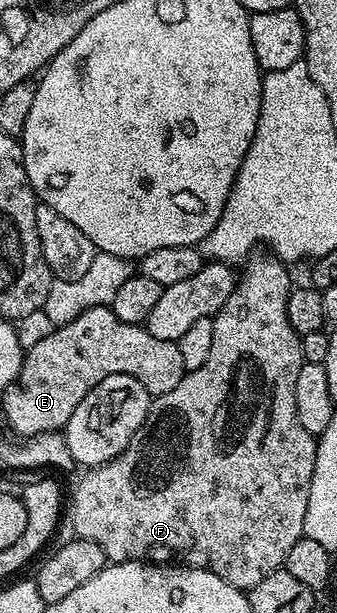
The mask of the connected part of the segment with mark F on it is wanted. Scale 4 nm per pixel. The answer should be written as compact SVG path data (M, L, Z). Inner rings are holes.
M254 256L240 270L237 285L231 291L227 303L212 318L215 336L211 342L211 352L203 367L186 372L184 379L172 391L161 397L153 397L147 419L135 431L131 443L115 459L105 465L92 466L81 477L81 482L73 489L73 506L68 506L67 519L73 524L78 538L95 543L110 562L143 561L146 563L176 563L188 565L190 569L209 569L219 579L231 583L231 587L242 591L253 589L257 583L267 579L275 570L285 564L287 551L303 535L303 515L307 515L307 499L311 491L311 475L315 471L317 442L314 434L303 431L299 415L295 415L295 379L303 364L301 356L302 337L293 330L287 319L287 301L289 299L289 273L286 262L272 256Z

